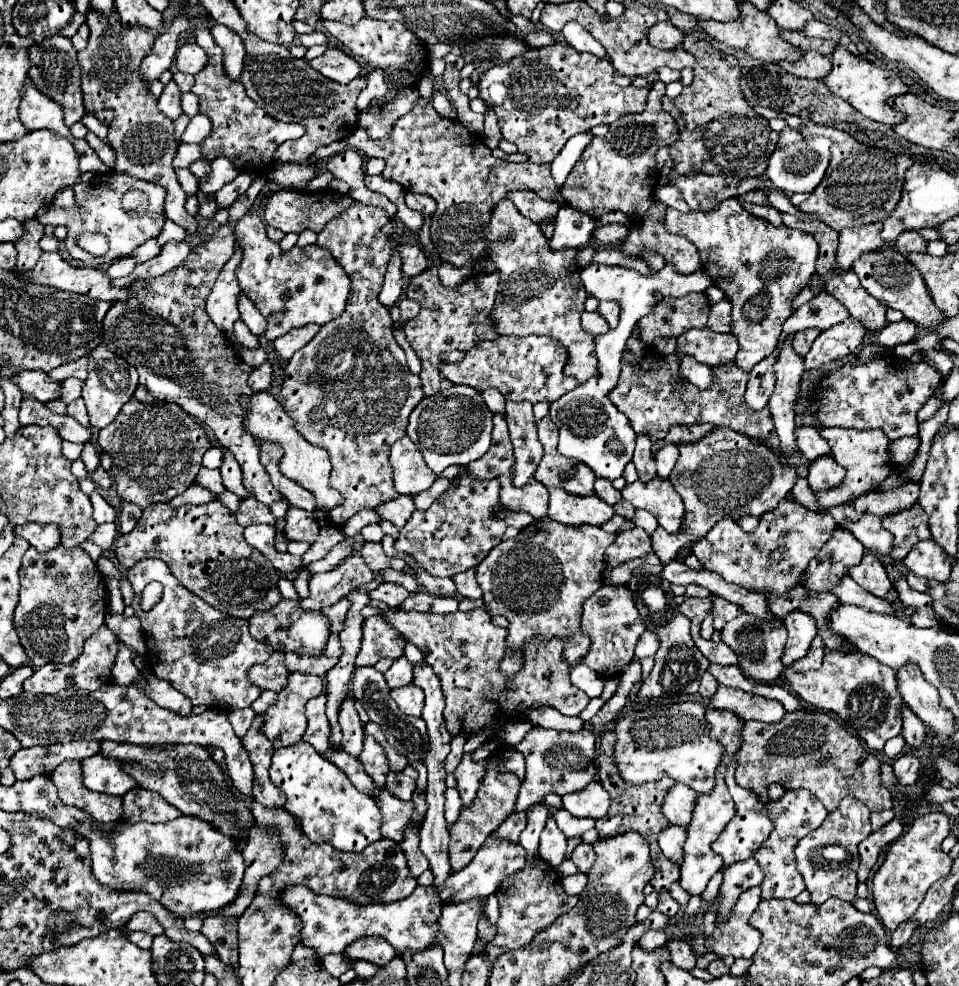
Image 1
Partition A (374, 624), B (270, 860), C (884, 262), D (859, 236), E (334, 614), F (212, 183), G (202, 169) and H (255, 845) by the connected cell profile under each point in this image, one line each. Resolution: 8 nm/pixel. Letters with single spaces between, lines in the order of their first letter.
A
B H
C
D
E
F
G

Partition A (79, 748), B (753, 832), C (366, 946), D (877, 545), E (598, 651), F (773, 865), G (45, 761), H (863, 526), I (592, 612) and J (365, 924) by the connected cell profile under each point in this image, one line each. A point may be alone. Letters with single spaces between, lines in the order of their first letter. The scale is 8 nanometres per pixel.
A G
B
C
D H
E I
F
J

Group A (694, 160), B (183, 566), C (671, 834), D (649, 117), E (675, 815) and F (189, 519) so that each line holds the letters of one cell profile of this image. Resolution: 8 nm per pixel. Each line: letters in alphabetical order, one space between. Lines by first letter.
A
B F
C
D
E

